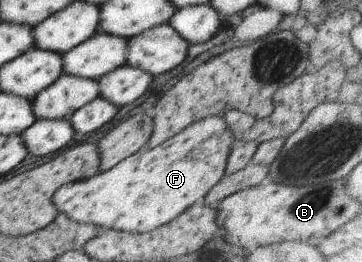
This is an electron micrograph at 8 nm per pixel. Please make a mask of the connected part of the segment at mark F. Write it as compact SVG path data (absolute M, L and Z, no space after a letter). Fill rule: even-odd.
M207 117L199 123L189 125L187 129L183 129L181 133L167 139L155 149L145 147L104 173L99 172L91 178L59 187L53 195L52 203L58 212L79 224L92 224L104 230L131 231L131 234L137 234L137 231L154 231L155 227L169 223L177 215L182 215L195 201L203 199L209 189L224 177L233 141L233 133L224 119Z

